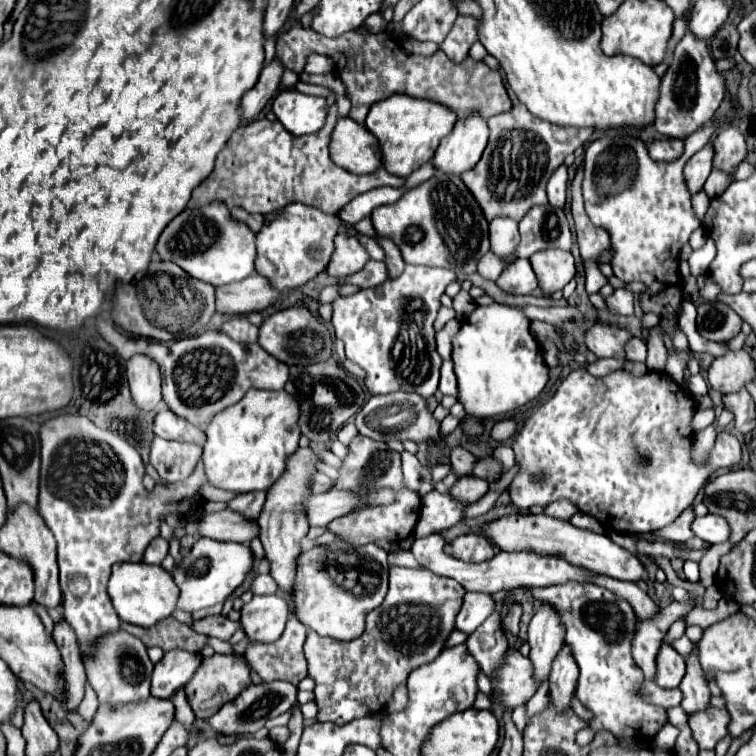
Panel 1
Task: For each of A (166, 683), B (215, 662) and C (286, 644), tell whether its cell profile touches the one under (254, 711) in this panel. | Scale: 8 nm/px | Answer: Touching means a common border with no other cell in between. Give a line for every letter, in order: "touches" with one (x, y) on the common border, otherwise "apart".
A: apart
B: touches (228, 701)
C: touches (281, 680)

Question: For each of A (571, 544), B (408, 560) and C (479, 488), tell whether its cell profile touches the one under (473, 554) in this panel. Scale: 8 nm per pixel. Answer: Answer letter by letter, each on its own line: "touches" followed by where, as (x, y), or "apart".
A: touches (490, 540)
B: apart
C: apart

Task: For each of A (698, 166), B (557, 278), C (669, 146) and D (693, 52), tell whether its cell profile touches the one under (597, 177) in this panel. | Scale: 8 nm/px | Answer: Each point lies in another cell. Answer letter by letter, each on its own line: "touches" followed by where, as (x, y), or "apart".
A: touches (684, 167)
B: apart
C: touches (664, 161)
D: touches (696, 130)

